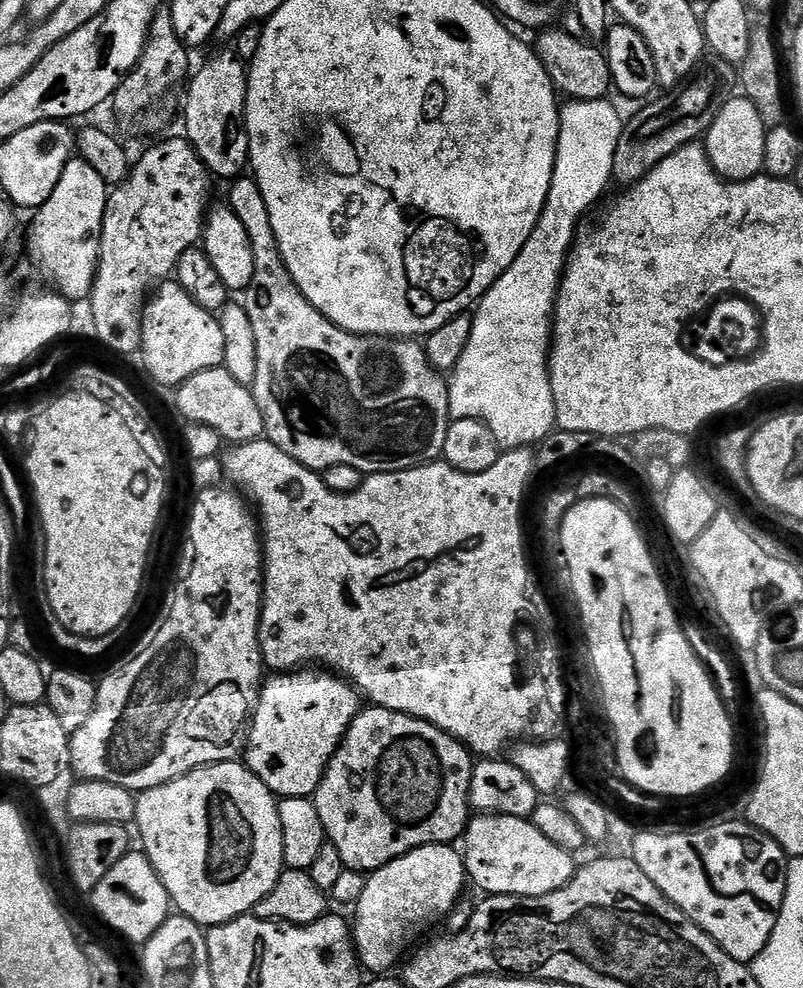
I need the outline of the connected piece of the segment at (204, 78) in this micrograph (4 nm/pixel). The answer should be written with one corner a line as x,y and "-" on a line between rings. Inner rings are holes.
231,51
208,60
200,69
195,69
194,75
187,81
188,97
184,100
184,128
186,139
196,150
200,161
208,168
213,177
228,176
236,178
240,172
249,167
248,158
248,131
244,125
244,111
246,110
246,98
248,97
248,74
245,65
239,57

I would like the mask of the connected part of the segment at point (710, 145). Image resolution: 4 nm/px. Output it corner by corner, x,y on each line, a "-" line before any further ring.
747,98
732,99
725,99
702,140
704,147
708,149
708,160
712,169
729,182
750,180
764,172
768,137
764,120
754,102

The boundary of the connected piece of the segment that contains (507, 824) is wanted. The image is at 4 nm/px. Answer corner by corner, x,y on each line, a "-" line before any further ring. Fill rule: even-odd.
476,814
468,821
462,837
462,855
467,879
477,884
488,896
541,896
550,894
572,881
578,864
573,853
559,848
542,830
532,825
531,819
522,816

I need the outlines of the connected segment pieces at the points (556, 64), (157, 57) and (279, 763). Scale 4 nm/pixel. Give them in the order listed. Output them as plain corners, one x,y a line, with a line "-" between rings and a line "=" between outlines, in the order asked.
549,26
539,33
534,51
553,88
561,97
574,100
603,100
613,91
614,85
607,55
595,43
580,36
571,36
563,27
=
160,10
157,11
156,17
153,18
152,20
152,25
150,26
150,30
148,31
148,41
146,42
146,46
142,50
142,58
138,61
136,64
136,68
128,75
128,77
120,83
118,86
118,90
116,91
115,96
112,97
110,104
111,107
116,107
116,116
118,119
120,119
120,124
122,127
125,128
126,131
129,132
130,135
132,136
156,136
159,137
161,133
159,134
160,131
163,130
164,127
167,126
168,124
168,108
164,104
156,104
159,102
159,100
164,100
167,98
168,95
171,94
172,91
175,90
176,87
183,85
185,81
189,79
190,76
190,68
188,72
188,56
190,56
189,49
185,48
183,42
178,38
178,34
174,30
174,22
172,21
172,13
171,11
168,10
=
293,670
287,674
272,674
263,681
260,698
255,701
254,711
250,716
250,727
248,729
248,742
246,745
246,767
248,767
258,779
265,784
277,797
285,796
307,796
311,797
315,793
316,787
322,782
324,771
328,768
332,756
338,750
338,746
344,740
344,735
348,733
348,728
354,722
356,715
362,711
362,697
349,681
333,674
328,670

